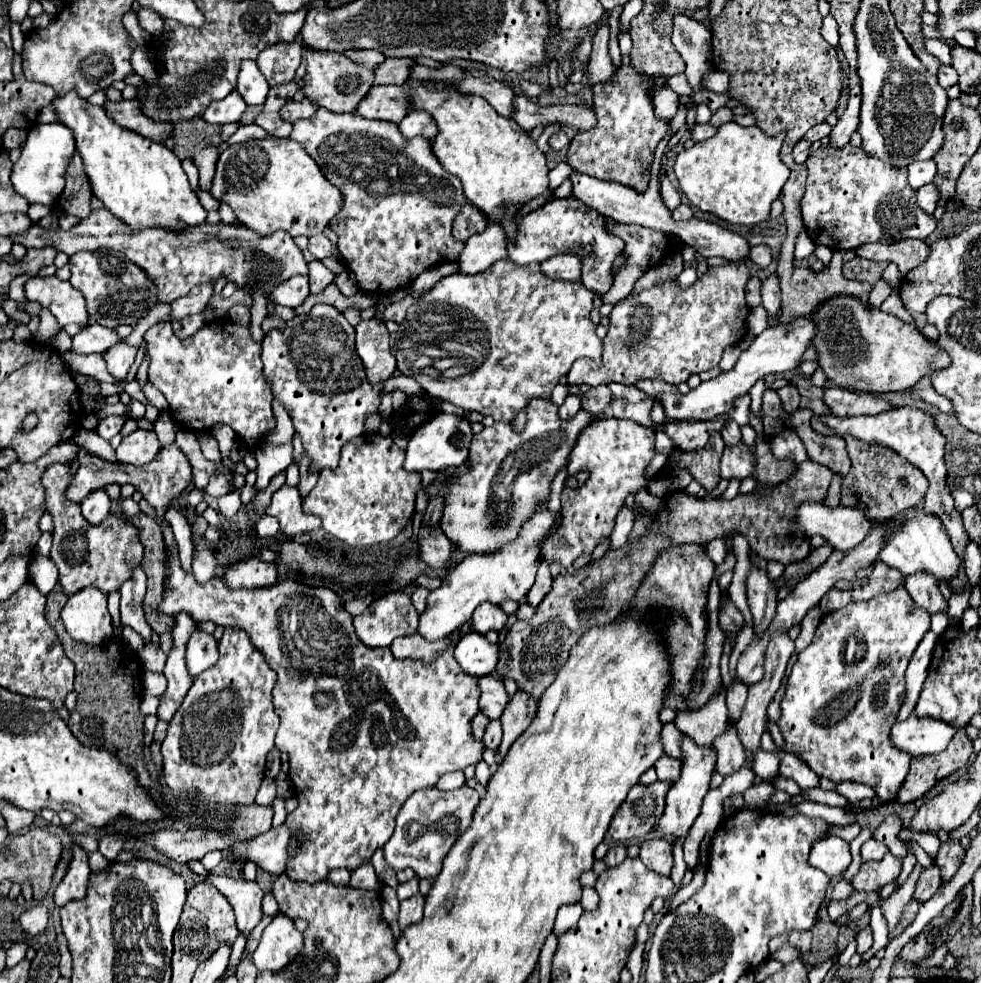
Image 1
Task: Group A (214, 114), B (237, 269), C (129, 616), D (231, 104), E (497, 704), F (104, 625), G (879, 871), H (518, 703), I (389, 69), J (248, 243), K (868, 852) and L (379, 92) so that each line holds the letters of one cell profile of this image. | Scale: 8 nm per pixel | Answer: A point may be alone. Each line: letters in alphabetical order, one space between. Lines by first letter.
A D
B J
C
E
F
G
H
I
K
L

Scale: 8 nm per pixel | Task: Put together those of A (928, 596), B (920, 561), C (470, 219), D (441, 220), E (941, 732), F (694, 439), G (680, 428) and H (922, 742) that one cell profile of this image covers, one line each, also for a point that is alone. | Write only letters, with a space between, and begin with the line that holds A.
A
B
C
D
E H
F G

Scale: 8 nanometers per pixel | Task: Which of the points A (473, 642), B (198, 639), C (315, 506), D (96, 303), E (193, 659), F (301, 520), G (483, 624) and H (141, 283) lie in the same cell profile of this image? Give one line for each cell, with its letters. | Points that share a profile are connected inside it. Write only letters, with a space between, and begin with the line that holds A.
A
B E
C
D H
F
G

